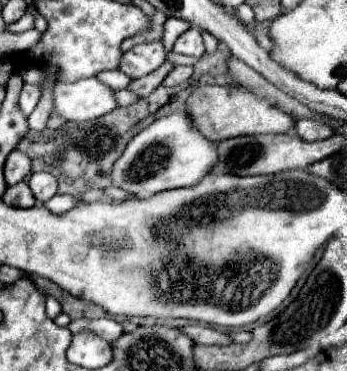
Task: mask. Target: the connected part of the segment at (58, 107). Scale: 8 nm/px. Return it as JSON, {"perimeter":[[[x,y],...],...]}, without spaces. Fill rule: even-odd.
{"perimeter":[[[96,77],[80,79],[74,83],[58,81],[52,89],[52,99],[52,115],[76,123],[98,119],[118,107],[114,101],[114,91],[102,85]]]}

